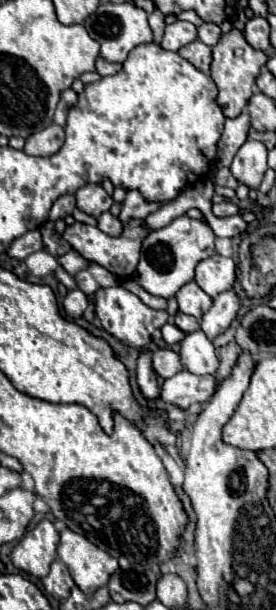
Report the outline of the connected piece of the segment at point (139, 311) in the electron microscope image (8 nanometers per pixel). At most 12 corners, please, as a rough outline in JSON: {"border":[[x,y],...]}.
{"border":[[124,287],[96,291],[100,325],[132,347],[146,347],[166,311]]}

